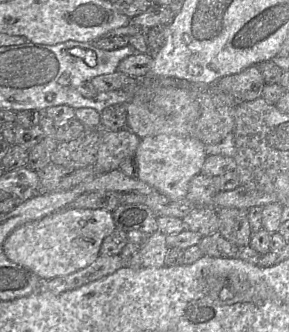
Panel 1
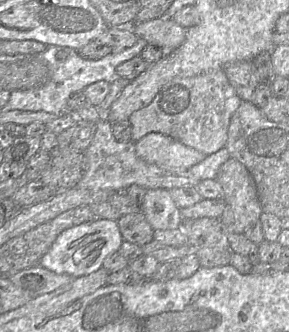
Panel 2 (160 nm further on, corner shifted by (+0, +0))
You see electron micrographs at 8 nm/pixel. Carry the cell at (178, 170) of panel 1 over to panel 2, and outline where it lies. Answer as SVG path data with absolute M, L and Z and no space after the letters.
M148 189L141 205L147 221L154 230L172 230L181 227L180 209L167 189Z

